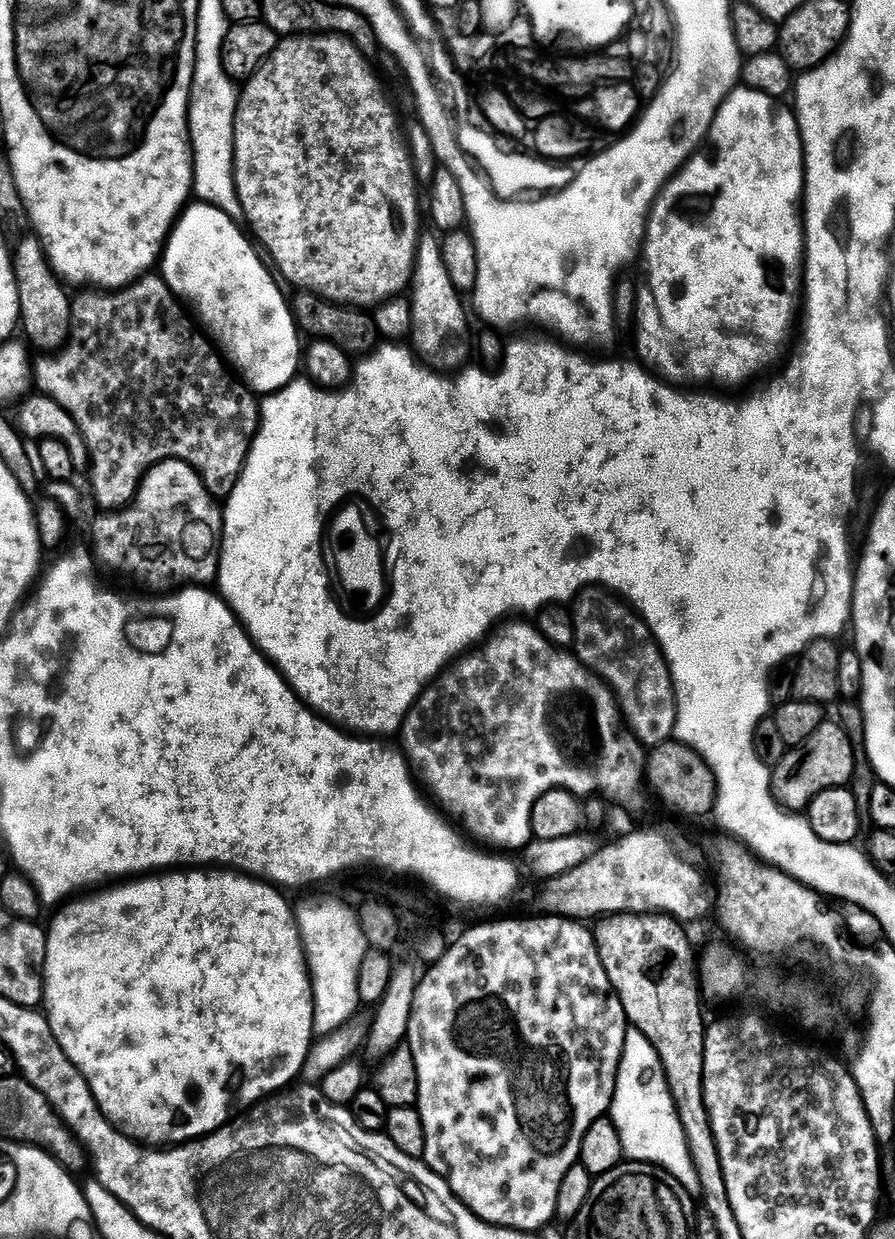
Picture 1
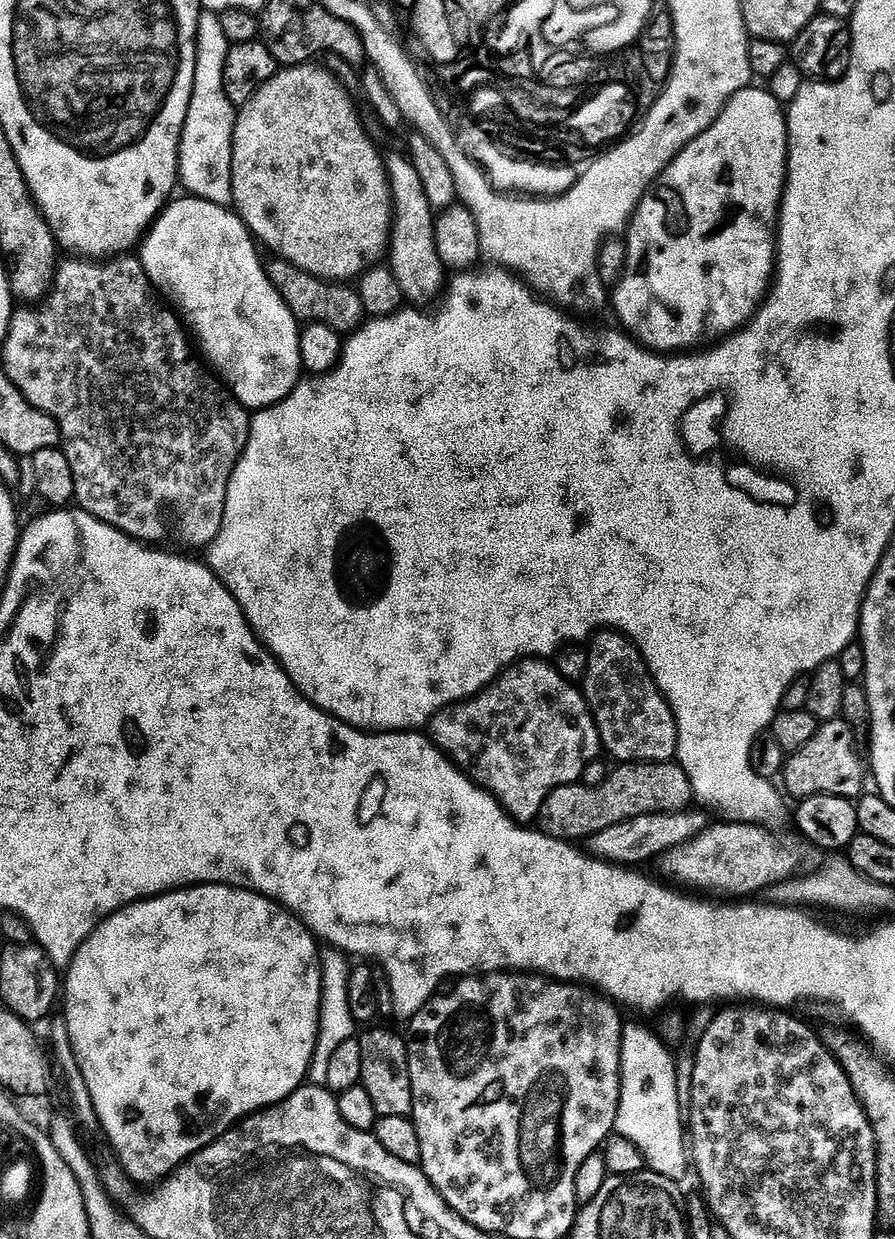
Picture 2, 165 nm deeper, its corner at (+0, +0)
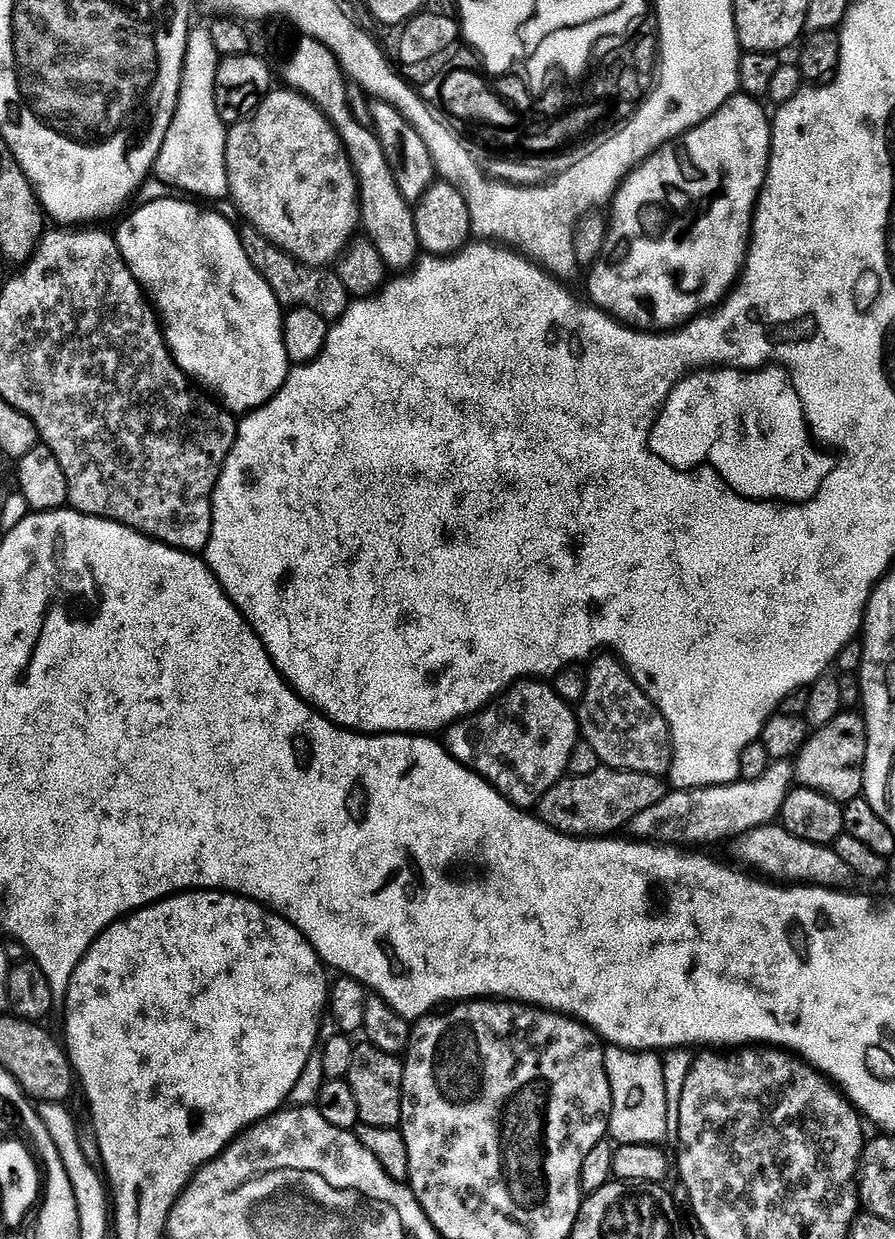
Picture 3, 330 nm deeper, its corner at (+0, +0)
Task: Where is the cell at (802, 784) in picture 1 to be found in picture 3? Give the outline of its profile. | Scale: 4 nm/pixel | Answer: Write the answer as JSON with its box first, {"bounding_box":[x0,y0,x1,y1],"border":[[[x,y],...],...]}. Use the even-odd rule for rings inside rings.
{"bounding_box":[795,711,868,802],"border":[[[841,711],[824,728],[809,735],[795,763],[796,780],[805,788],[826,794],[837,802],[861,799],[864,795],[864,759],[868,753],[868,722],[859,711]]]}

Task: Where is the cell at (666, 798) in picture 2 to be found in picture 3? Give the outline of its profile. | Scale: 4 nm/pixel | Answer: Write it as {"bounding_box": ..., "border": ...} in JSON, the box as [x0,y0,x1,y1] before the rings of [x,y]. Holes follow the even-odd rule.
{"bounding_box":[538,766,666,838],"border":[[[601,766],[594,770],[594,774],[582,774],[581,776],[565,775],[564,779],[557,782],[538,805],[539,819],[558,832],[565,832],[567,836],[579,836],[581,838],[604,838],[609,834],[616,834],[619,828],[627,829],[634,818],[638,818],[644,811],[658,806],[666,794],[665,781],[659,776],[642,774],[641,772],[623,772],[617,768]]]}

